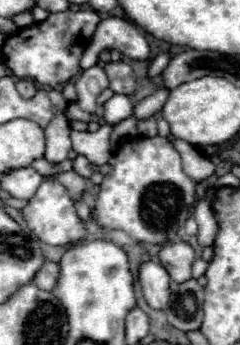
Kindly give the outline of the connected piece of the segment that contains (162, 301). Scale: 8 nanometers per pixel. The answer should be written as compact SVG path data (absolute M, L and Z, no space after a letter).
M144 262L140 266L140 276L142 292L150 308L154 310L166 310L172 290L170 290L170 276L162 264L156 262Z

